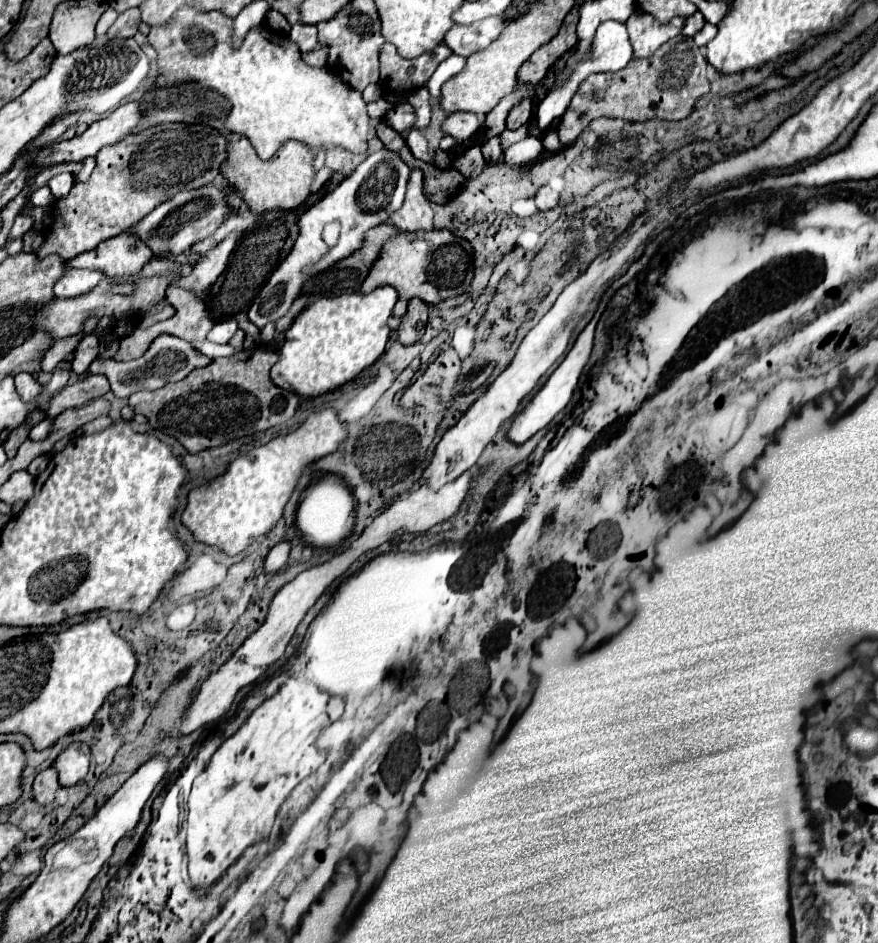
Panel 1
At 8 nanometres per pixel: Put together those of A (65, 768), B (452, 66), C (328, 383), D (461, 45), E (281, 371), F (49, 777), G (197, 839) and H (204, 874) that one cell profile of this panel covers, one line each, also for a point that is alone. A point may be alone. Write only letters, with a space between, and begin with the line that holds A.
A
B
C E
D
F
G H

